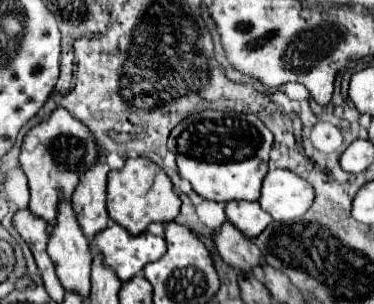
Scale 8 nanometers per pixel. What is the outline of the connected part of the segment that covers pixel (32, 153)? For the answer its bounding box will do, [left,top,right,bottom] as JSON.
[20,107,96,225]

